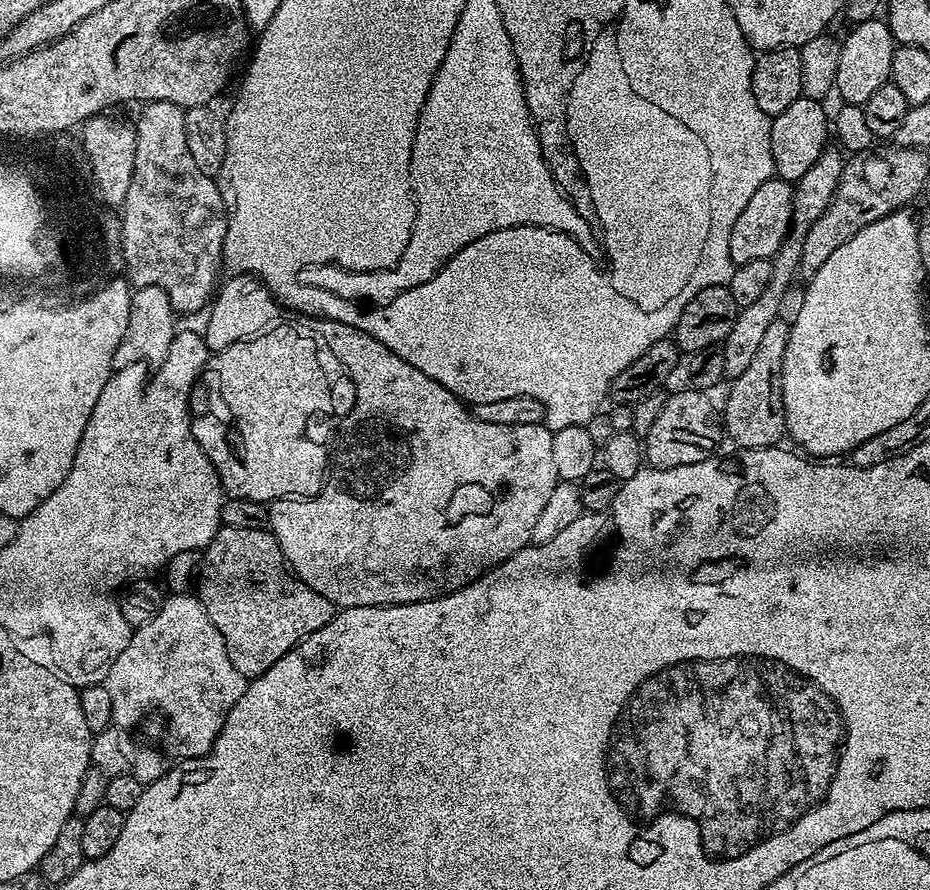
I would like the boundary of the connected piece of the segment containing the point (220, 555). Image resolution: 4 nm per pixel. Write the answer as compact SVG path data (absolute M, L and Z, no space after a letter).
M220 527L212 537L208 547L203 549L202 563L198 569L198 595L206 614L210 614L210 622L218 626L218 634L222 634L226 654L234 664L238 674L249 678L261 676L282 654L286 654L305 636L318 630L334 615L334 605L322 594L310 590L301 580L292 575L278 542L267 527L254 530L238 530L237 528Z

